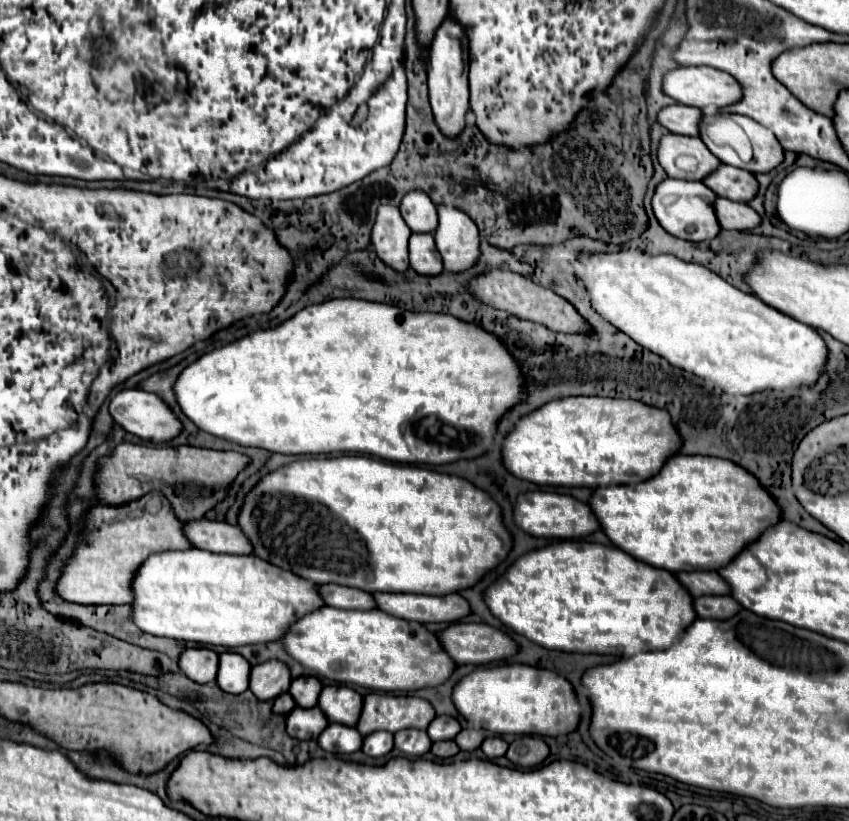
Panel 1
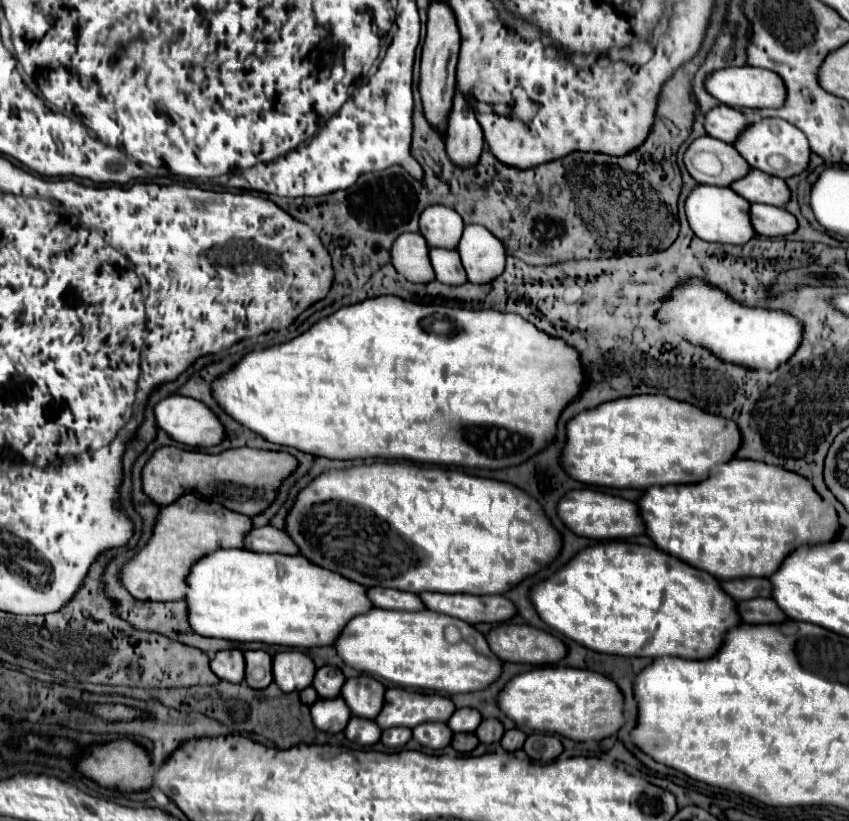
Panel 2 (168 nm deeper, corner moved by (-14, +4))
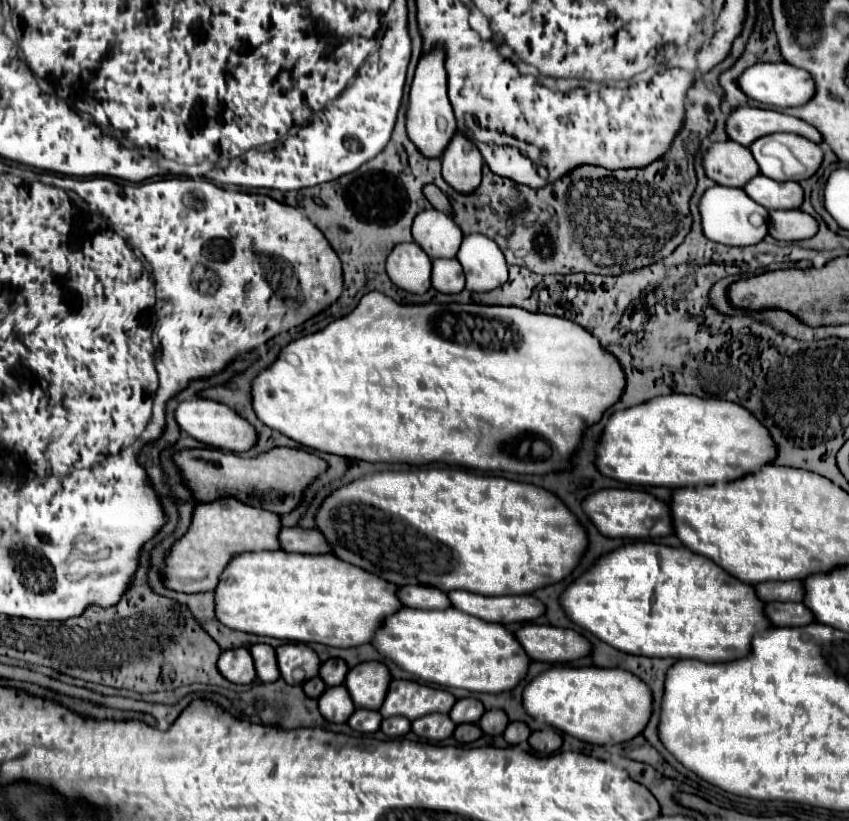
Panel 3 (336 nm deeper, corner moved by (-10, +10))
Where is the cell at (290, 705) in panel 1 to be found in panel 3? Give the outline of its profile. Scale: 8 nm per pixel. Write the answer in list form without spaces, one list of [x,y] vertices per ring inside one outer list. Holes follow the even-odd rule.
[[[316,676],[314,680],[306,680],[302,684],[302,688],[304,688],[304,692],[308,692],[308,696],[320,698],[324,694],[324,690],[326,690],[326,684],[324,684],[324,680],[320,676]]]

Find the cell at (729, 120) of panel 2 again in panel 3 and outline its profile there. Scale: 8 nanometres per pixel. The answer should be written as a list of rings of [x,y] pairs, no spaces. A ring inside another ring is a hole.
[[[750,106],[736,108],[730,114],[726,122],[726,132],[730,140],[742,146],[748,146],[756,138],[776,134],[776,132],[792,132],[798,136],[806,136],[808,140],[816,144],[822,144],[822,134],[812,124],[796,116],[776,112],[776,110],[760,110],[760,108],[750,108]]]

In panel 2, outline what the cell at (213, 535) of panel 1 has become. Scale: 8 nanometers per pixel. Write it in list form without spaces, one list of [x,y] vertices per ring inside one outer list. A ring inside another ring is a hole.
[[[264,526],[252,528],[244,536],[244,548],[252,552],[280,552],[280,554],[296,554],[296,546],[292,546],[288,534],[284,530]]]

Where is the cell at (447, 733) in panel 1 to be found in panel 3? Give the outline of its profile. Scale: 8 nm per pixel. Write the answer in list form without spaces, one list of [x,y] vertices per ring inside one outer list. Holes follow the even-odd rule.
[[[462,698],[454,704],[452,712],[450,712],[450,718],[456,722],[456,724],[464,724],[464,722],[478,722],[480,716],[484,714],[484,706],[480,700],[476,698]]]

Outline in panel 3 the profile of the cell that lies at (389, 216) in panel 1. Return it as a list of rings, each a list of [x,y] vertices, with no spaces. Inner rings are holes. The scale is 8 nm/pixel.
[[[416,242],[398,244],[388,256],[386,272],[398,288],[410,294],[424,294],[430,288],[432,262]]]

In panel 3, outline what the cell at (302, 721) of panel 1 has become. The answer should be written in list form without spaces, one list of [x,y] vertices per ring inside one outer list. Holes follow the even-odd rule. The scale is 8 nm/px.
[[[332,686],[326,688],[324,696],[320,696],[318,700],[320,712],[326,720],[342,724],[348,720],[348,716],[352,716],[354,712],[354,702],[346,690],[346,686]]]

